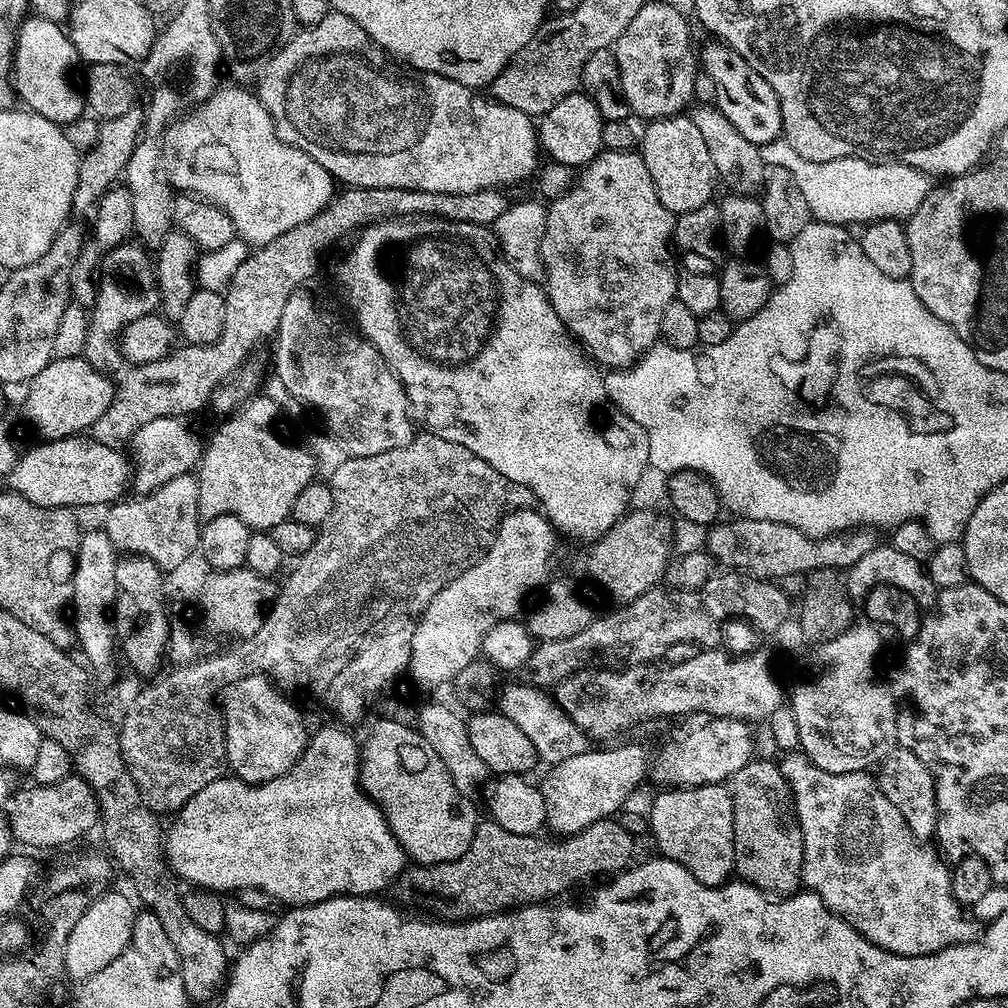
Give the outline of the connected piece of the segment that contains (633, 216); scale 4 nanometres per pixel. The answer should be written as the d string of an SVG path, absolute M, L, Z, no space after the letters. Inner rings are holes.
M607 150L601 151L589 164L579 169L578 175L573 179L569 188L562 195L555 197L547 205L548 213L544 223L544 233L540 243L540 260L544 264L543 287L548 294L548 301L554 306L558 318L568 327L569 332L580 341L581 348L592 357L597 365L608 370L623 370L636 363L653 344L660 340L660 327L662 326L662 313L672 300L676 299L676 277L678 267L672 261L674 241L672 231L676 225L676 216L658 198L658 190L650 178L650 170L646 170L646 162L639 151L633 150Z

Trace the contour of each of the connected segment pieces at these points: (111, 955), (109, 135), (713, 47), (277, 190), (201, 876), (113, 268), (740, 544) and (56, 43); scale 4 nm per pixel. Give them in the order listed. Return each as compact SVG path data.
M109 890L95 897L79 916L61 949L64 967L69 974L72 970L70 976L76 980L75 983L80 984L89 980L122 954L122 950L133 936L133 926L138 911L134 902L133 904L124 893Z
M135 106L118 118L99 121L94 146L80 157L78 186L74 186L73 213L91 213L96 203L123 177L124 167L130 162L130 154L134 154L137 144L142 139L145 115L143 107Z
M711 42L704 49L699 49L698 64L706 74L710 74L714 81L716 91L715 107L720 109L730 122L734 122L734 130L746 138L746 142L757 146L769 144L771 140L781 139L784 123L782 122L782 110L774 90L770 90L770 82L758 74L736 53L730 45L723 42Z
M244 86L224 87L217 87L212 95L199 101L164 129L162 148L166 153L166 176L173 189L219 206L236 227L237 237L245 244L259 246L274 242L278 234L302 226L302 222L314 218L314 214L331 204L334 181L326 169L310 158L310 154L288 144L276 133L274 122L255 91L248 89L247 92Z
M339 723L336 724L328 724L325 728L320 728L311 733L310 739L308 741L308 745L306 746L306 750L301 756L298 758L298 762L289 772L286 774L282 774L278 778L274 778L270 782L266 782L265 784L247 784L244 780L237 780L233 778L231 775L224 774L219 777L217 780L213 780L210 782L208 786L202 787L202 790L194 794L192 798L190 798L183 806L181 806L180 810L175 813L174 819L176 821L172 824L172 829L169 827L166 832L166 839L164 841L164 854L168 861L168 867L172 869L173 877L182 879L188 883L188 886L191 886L196 890L207 890L209 892L214 892L217 894L225 894L224 892L232 892L228 894L236 894L239 888L257 888L260 892L265 892L268 896L273 896L276 900L281 900L282 903L288 904L284 906L299 906L302 904L317 904L318 902L322 902L323 900L329 900L331 896L368 896L371 894L380 894L383 893L383 888L388 888L392 883L395 882L396 879L399 878L400 875L403 877L405 875L404 872L404 862L406 863L406 855L403 850L403 846L401 846L398 842L398 838L394 836L391 832L390 826L387 824L386 818L383 816L382 810L379 806L364 792L364 789L361 788L360 785L360 761L361 761L361 745L358 743L358 740L355 740L354 737L351 736L349 729L347 727L341 726Z
M140 242L119 244L107 249L100 258L96 297L88 317L84 360L99 372L119 373L126 364L120 353L119 341L124 325L137 321L143 315L155 313L159 308L160 291L153 253Z
M733 519L733 524L717 522L707 529L706 551L728 570L743 570L761 578L809 574L818 568L849 570L878 544L871 528L853 528L831 536L807 536L794 526L769 520Z
M29 15L16 32L16 49L12 55L12 83L23 107L58 125L74 122L85 115L85 97L72 85L72 71L78 65L76 48L67 31L57 21Z

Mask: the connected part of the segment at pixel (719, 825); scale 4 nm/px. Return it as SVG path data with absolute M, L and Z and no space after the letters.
M702 784L693 788L665 787L652 800L652 809L648 812L648 824L652 827L652 836L656 839L659 855L678 862L690 870L698 882L706 886L719 888L729 883L736 863L734 862L734 806L732 793L724 784Z

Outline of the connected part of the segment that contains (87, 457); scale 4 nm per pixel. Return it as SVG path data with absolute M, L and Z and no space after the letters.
M88 434L36 443L40 444L34 445L25 456L23 453L6 475L7 487L35 506L80 510L95 504L111 506L125 495L130 484L130 460L120 453L119 447L106 446Z

